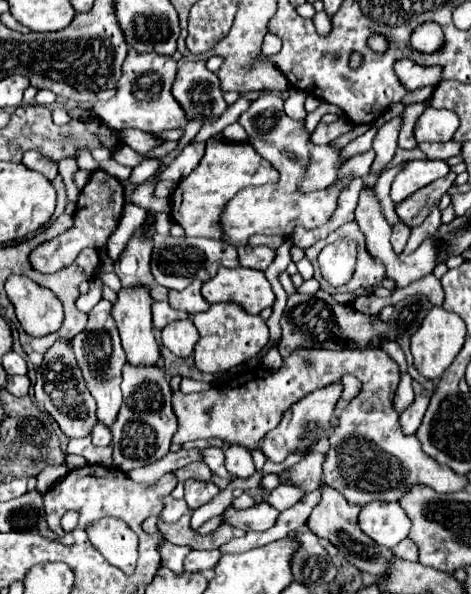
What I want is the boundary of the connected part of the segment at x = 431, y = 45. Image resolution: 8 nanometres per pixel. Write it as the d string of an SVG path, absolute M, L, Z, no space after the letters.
M423 22L415 32L411 34L411 46L419 52L433 54L443 44L443 30L435 22Z

